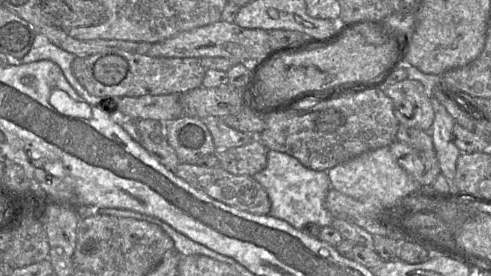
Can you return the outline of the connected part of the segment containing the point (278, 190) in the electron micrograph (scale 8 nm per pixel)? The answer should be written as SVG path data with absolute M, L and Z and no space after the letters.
M268 150L266 167L253 178L264 188L270 199L271 216L300 230L306 224L315 224L320 228L332 226L333 217L325 207L326 195L331 188L327 172L309 169L286 153Z

